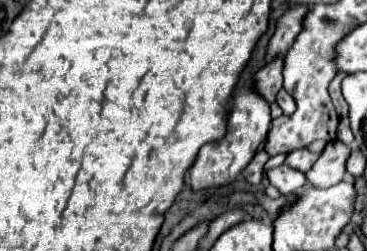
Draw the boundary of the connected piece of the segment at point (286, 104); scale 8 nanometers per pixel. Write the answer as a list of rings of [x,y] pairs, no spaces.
[[[281,90],[281,92],[277,94],[277,104],[281,106],[281,110],[283,110],[285,116],[287,116],[287,114],[293,114],[293,110],[297,108],[295,102],[293,102],[293,98],[291,98],[285,90]]]

